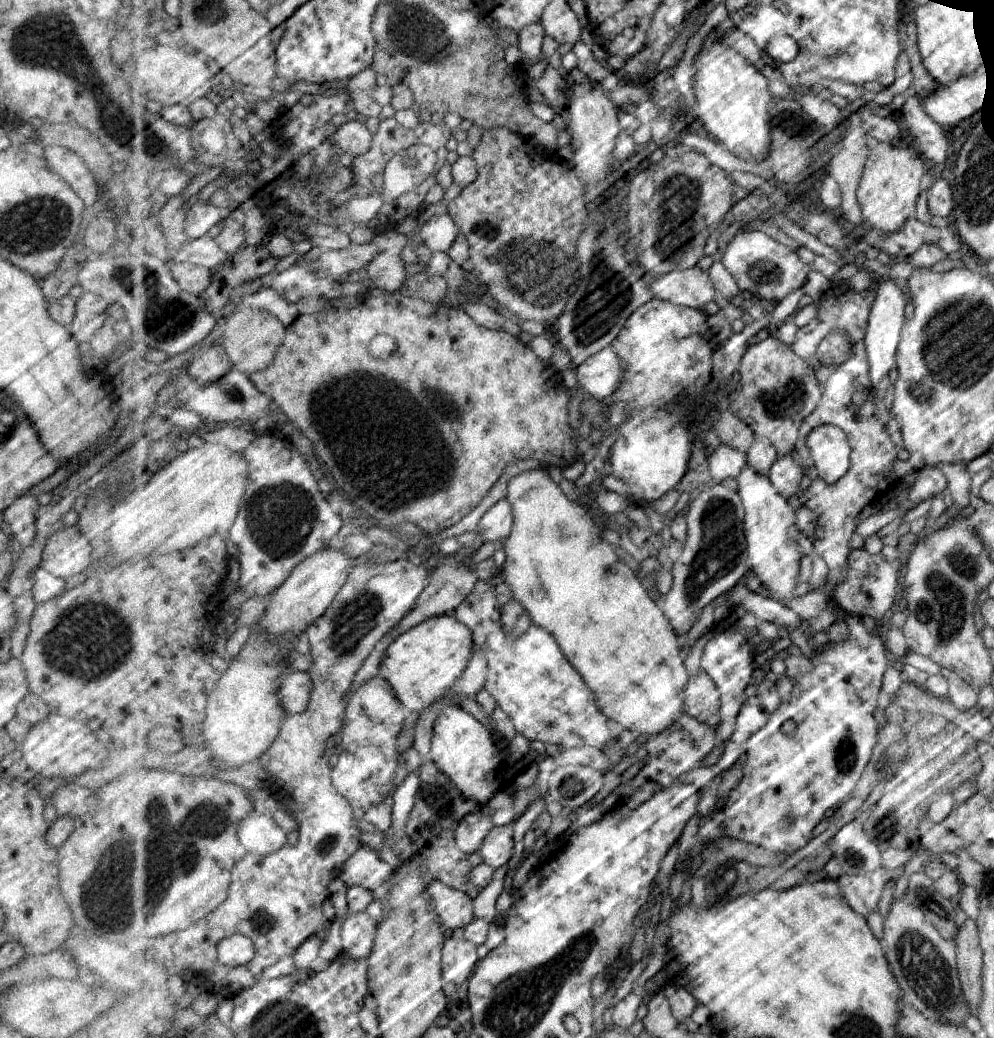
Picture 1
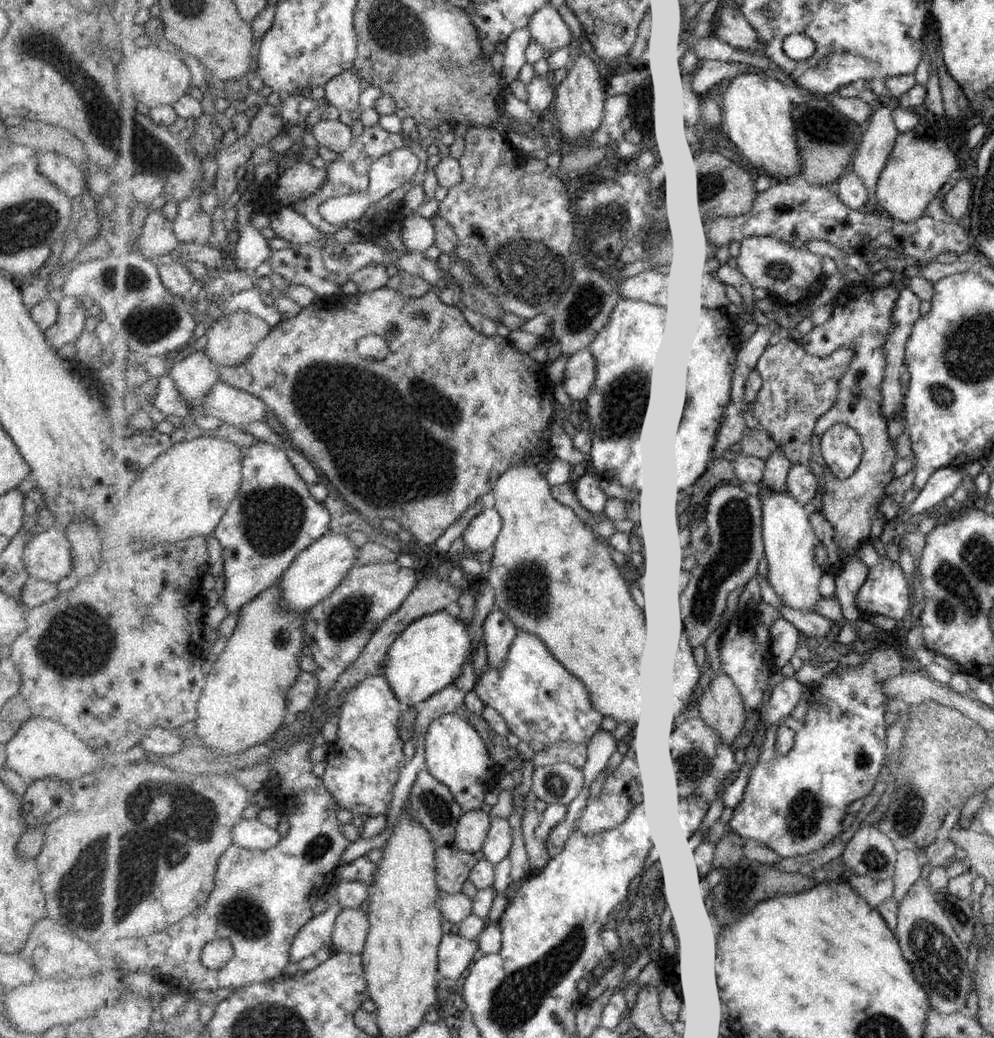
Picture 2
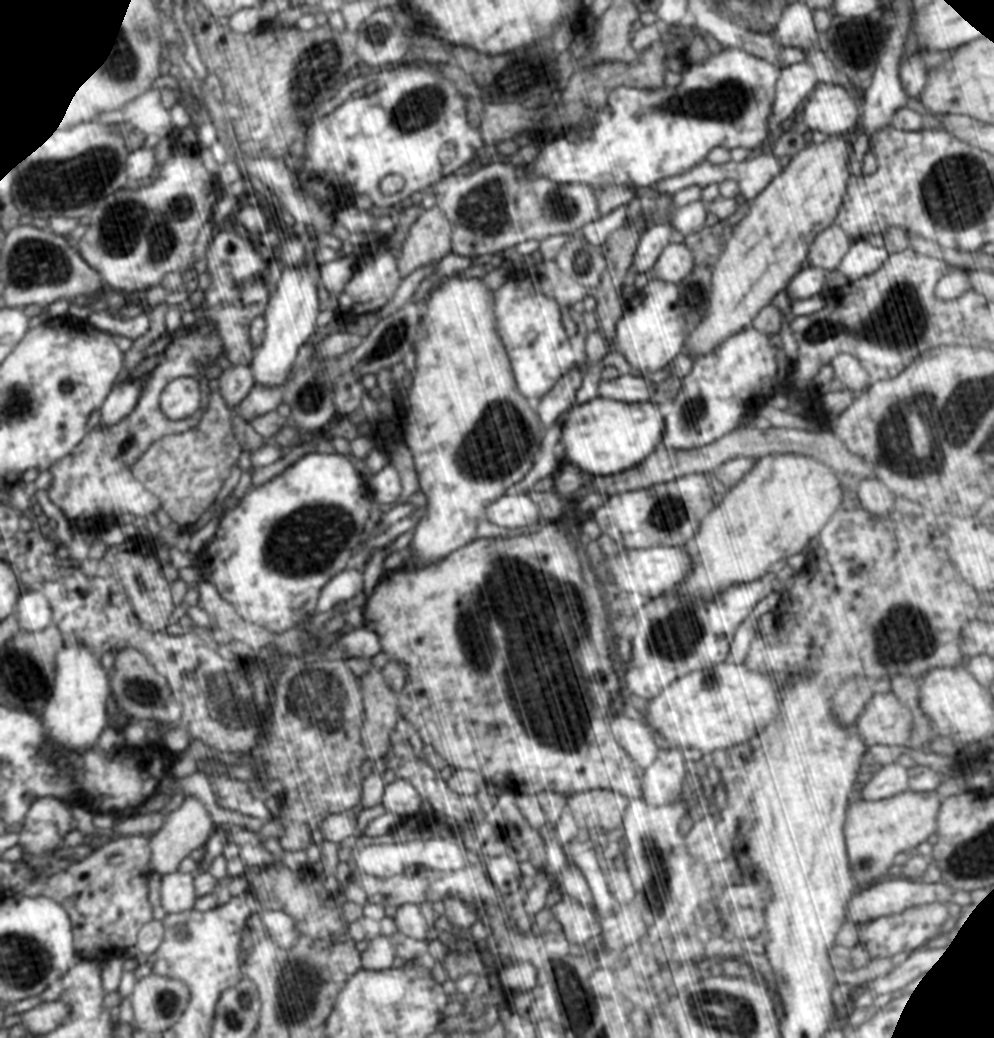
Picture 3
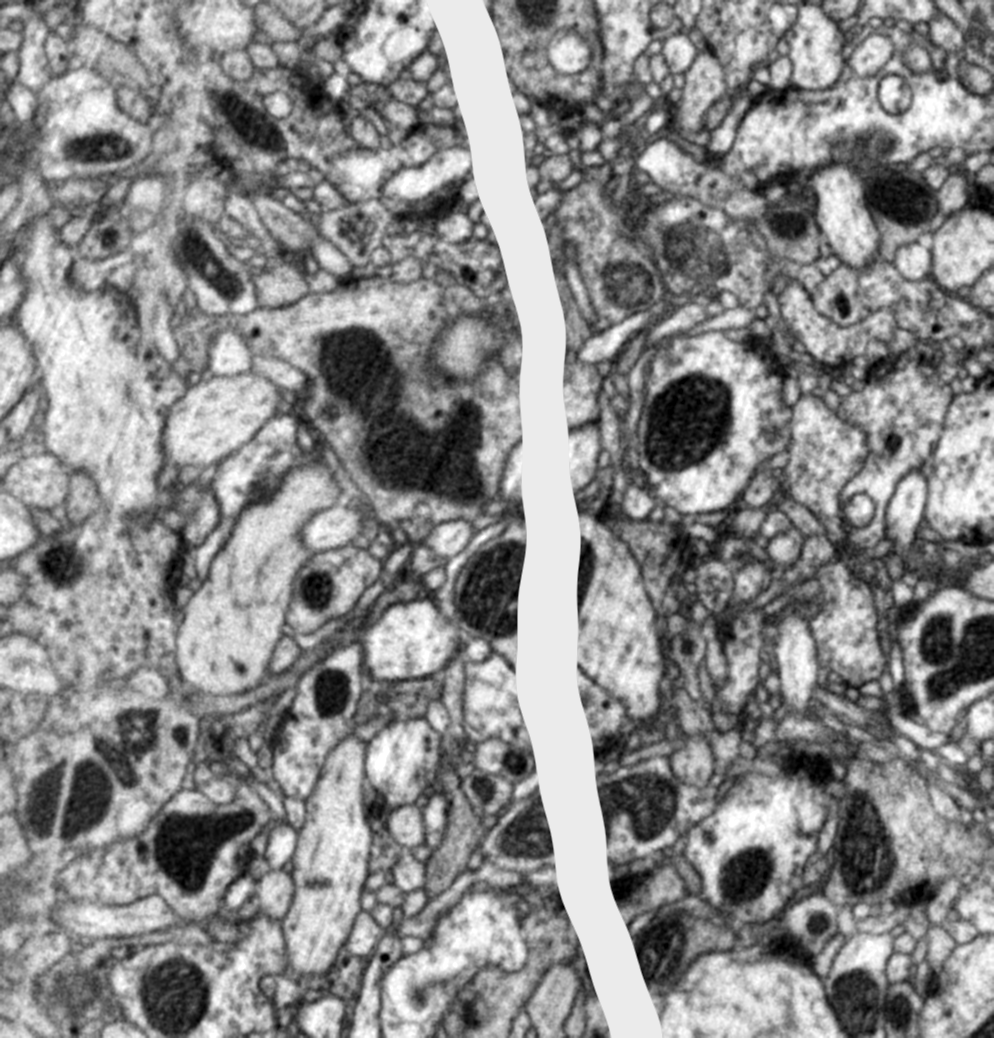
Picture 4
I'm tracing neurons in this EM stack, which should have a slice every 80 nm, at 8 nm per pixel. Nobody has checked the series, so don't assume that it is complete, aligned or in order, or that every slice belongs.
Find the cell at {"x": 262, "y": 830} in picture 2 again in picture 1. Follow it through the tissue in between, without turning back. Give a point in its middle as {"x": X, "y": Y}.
{"x": 260, "y": 834}

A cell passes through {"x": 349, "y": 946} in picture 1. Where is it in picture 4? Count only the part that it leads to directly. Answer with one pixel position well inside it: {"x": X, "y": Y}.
{"x": 276, "y": 890}

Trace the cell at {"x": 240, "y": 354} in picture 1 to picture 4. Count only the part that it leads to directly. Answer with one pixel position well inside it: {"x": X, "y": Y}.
{"x": 282, "y": 284}

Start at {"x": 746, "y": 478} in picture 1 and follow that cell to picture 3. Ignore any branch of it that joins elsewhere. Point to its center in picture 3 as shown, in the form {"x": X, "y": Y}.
{"x": 290, "y": 311}

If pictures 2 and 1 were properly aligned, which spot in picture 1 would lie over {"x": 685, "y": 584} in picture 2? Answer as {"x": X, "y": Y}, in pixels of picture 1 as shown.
{"x": 669, "y": 585}

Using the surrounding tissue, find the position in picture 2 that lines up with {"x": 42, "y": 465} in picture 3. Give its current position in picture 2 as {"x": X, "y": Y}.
{"x": 922, "y": 317}

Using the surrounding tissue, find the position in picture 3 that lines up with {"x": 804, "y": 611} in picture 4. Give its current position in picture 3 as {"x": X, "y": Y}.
{"x": 271, "y": 327}

